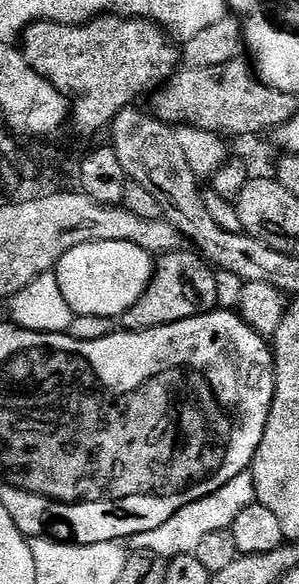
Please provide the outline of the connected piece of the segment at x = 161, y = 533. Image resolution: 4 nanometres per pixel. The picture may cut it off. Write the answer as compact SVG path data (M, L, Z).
M252 471L241 472L235 478L231 478L231 482L227 482L227 486L215 490L215 494L207 494L207 498L199 498L199 502L191 502L187 506L183 506L183 510L179 510L171 518L167 518L167 522L163 522L163 526L155 526L155 530L147 530L143 534L129 536L123 545L128 553L150 552L168 561L188 552L196 553L199 542L203 542L203 538L207 538L207 534L232 529L235 518L239 518L239 514L243 510L247 510L247 506L251 506L256 499Z

